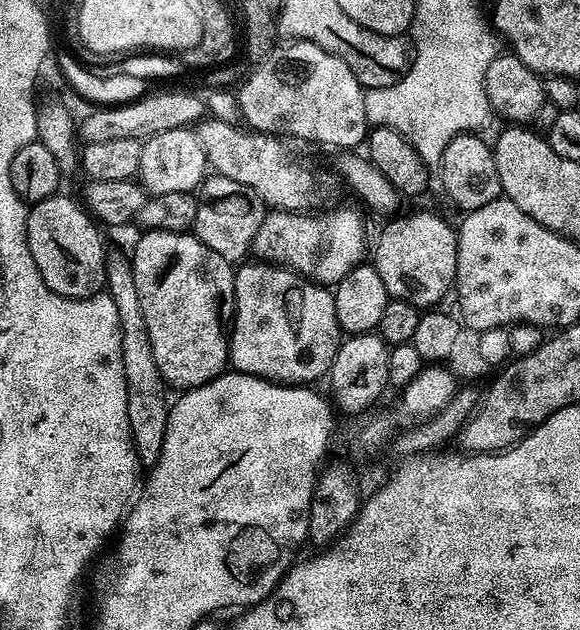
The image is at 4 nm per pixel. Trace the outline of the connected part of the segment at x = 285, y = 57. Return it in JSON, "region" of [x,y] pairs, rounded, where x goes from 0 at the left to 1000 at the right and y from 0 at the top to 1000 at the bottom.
{"region":[[[507,63],[486,71],[450,94],[440,103],[445,106],[426,124],[422,119],[421,129],[409,138],[410,179],[416,192],[424,192],[419,195],[447,213],[484,216],[493,222],[516,219],[521,225],[543,225],[548,232],[576,232],[574,235],[622,233],[634,211],[628,178],[631,143],[614,127],[607,108],[600,108],[593,95],[572,89],[572,83],[559,83],[559,76],[536,67]]]}

